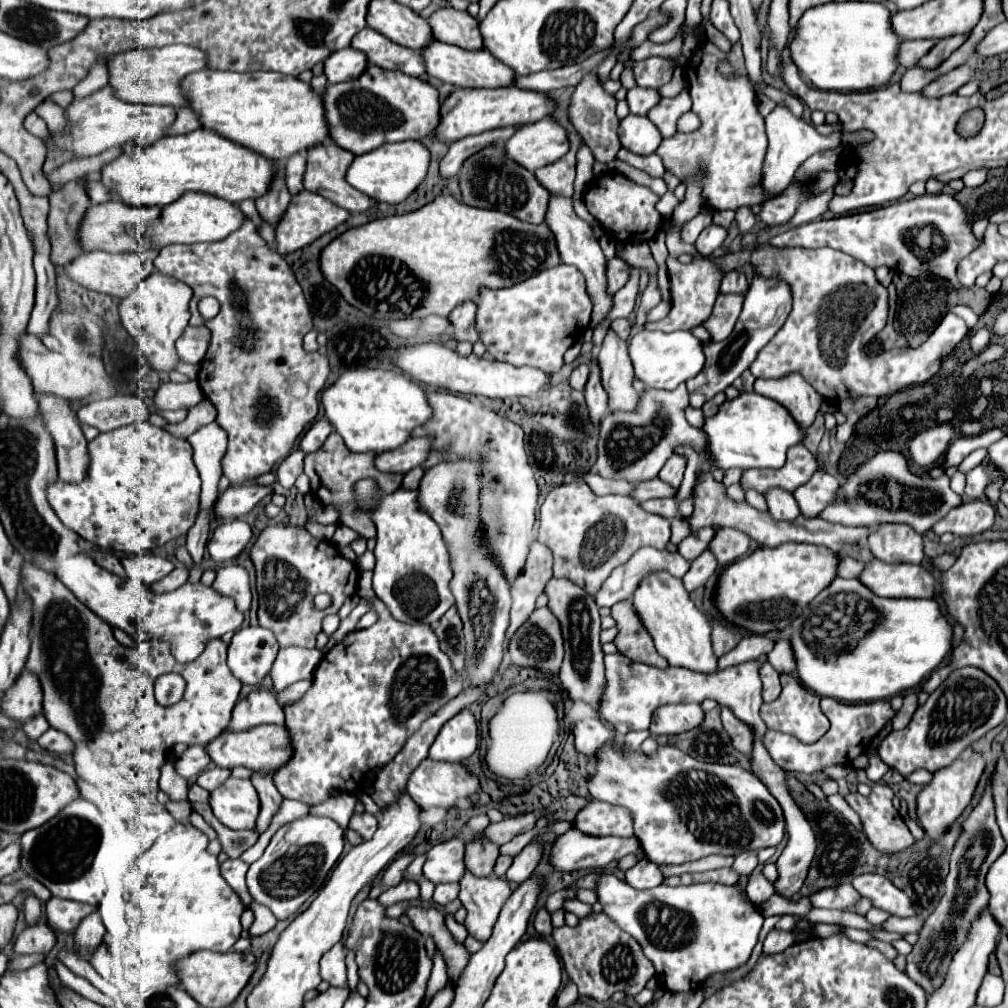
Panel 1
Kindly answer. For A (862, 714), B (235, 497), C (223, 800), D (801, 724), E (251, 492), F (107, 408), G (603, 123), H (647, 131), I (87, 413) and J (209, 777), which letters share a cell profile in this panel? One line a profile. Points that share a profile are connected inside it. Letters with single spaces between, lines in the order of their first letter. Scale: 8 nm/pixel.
A
B E
C
D
F I
G
H
J

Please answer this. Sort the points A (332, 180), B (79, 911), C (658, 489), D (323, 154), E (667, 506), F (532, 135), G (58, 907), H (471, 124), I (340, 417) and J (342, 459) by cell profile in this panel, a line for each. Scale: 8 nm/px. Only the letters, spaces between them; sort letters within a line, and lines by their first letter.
A D
B G
C
E
F
H
I
J

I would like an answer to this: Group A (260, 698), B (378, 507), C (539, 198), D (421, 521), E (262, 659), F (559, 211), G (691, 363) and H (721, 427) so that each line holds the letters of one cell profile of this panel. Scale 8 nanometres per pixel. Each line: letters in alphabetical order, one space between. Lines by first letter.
A
B D
C
E
F
G
H

